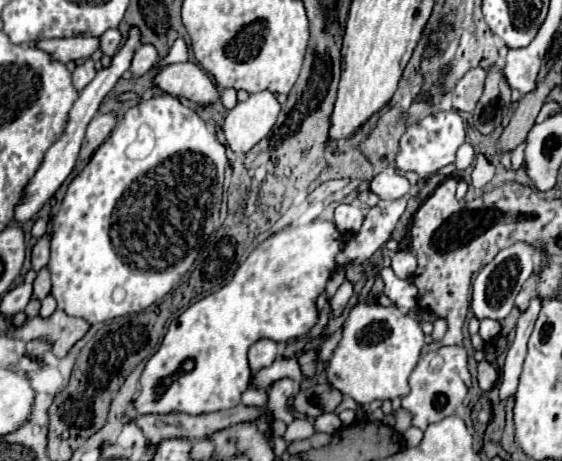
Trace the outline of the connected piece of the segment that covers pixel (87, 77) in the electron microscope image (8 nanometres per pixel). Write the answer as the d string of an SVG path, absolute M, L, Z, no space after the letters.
M86 60L82 66L76 66L76 70L72 72L72 84L78 92L82 92L94 78L96 70L94 70L94 62L92 60Z

